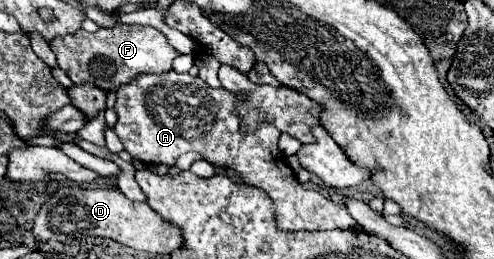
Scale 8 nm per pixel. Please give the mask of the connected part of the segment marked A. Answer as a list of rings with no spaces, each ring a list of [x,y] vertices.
[[[175,70],[165,74],[139,74],[129,84],[119,86],[115,110],[119,114],[115,132],[133,158],[145,164],[175,164],[181,154],[197,152],[209,164],[233,170],[245,184],[263,190],[273,200],[275,226],[279,230],[297,232],[357,226],[345,206],[297,182],[277,148],[279,132],[271,124],[255,132],[255,136],[243,136],[239,132],[235,96],[225,88],[211,88],[201,78],[177,74]]]

